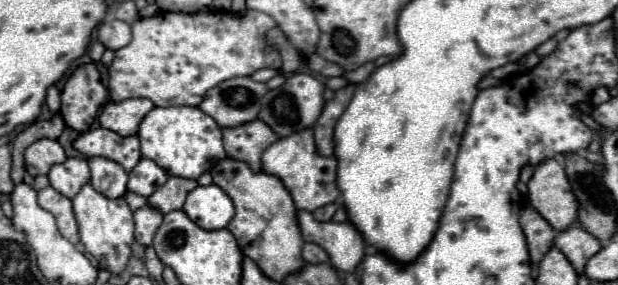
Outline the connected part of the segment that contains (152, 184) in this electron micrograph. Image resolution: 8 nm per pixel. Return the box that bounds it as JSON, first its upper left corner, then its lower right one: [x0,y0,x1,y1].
[127,157,169,197]

